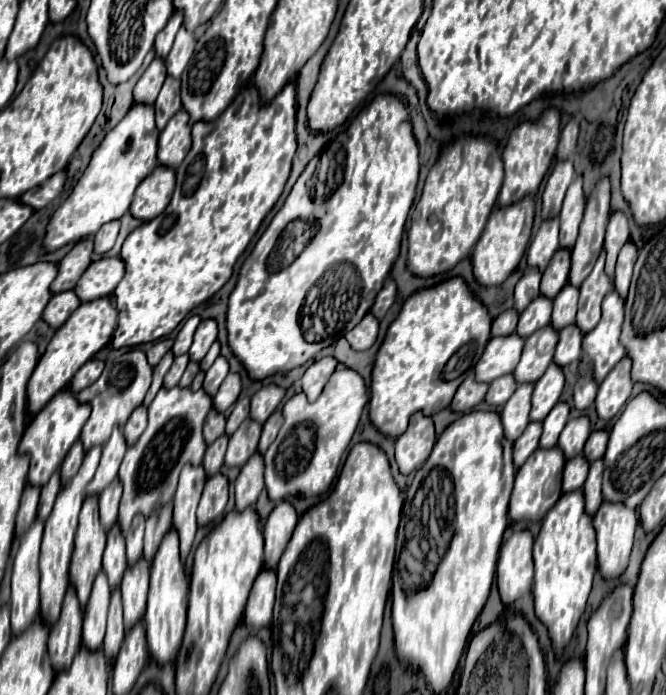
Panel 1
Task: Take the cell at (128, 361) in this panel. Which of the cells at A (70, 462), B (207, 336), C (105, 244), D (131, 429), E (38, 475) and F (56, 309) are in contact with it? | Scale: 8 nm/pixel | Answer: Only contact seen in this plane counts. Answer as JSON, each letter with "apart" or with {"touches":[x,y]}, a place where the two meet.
{"A":{"touches":[82,443]},"B":"apart","C":"apart","D":{"touches":[130,413]},"E":{"touches":[89,414]},"F":"apart"}

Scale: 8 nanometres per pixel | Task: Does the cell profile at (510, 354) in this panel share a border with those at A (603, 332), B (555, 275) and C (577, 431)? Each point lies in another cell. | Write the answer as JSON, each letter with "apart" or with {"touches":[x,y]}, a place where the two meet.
{"A":"apart","B":"apart","C":"apart"}

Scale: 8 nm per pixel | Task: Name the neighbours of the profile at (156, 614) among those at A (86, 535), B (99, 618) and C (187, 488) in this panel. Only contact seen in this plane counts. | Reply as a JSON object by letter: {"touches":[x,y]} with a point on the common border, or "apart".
{"A":"apart","B":"apart","C":{"touches":[178,543]}}

